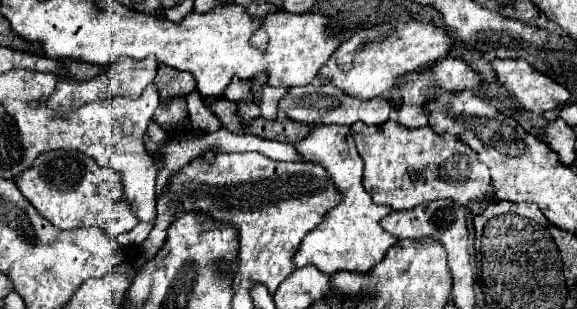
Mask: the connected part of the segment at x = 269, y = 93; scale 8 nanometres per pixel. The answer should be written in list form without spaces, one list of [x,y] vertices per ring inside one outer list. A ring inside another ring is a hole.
[[[264,85],[262,87],[262,99],[260,99],[260,117],[264,119],[274,119],[276,117],[276,107],[278,107],[278,101],[280,97],[284,97],[288,89],[282,89],[282,87],[270,87],[270,85]]]

